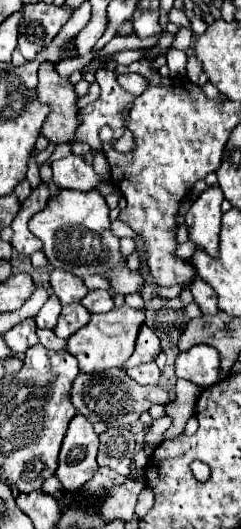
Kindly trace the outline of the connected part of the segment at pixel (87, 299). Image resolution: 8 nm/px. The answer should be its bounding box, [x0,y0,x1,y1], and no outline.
[82,290,114,314]

